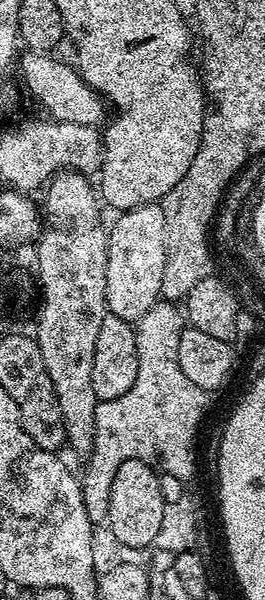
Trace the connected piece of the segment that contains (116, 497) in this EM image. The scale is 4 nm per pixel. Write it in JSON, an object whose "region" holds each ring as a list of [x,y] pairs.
{"region":[[[128,459],[116,467],[116,475],[110,484],[108,528],[123,550],[150,549],[156,535],[160,535],[160,523],[164,519],[164,507],[168,500],[162,494],[159,474],[150,465],[136,459]]]}

